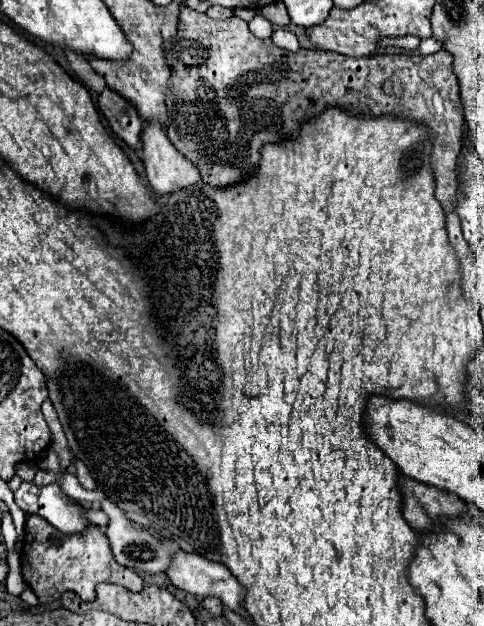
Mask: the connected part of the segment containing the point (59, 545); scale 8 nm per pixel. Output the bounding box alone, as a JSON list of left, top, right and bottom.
[20,514,144,604]

